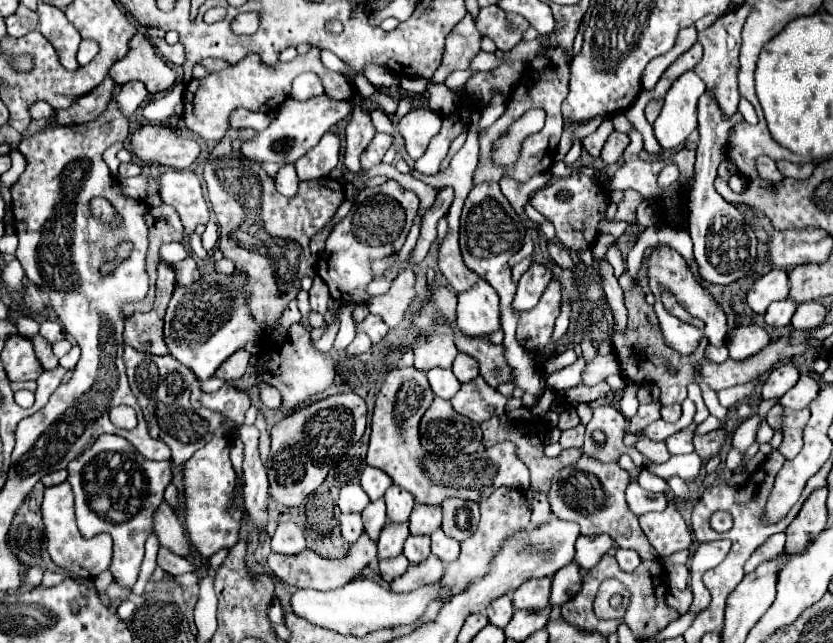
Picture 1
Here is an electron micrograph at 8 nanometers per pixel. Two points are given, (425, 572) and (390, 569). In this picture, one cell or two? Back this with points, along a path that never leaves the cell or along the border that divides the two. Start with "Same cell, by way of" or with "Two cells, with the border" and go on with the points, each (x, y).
Two cells, with the border (388, 585), (390, 581), (395, 580), (395, 578), (398, 578), (399, 576), (402, 576), (405, 572), (407, 572), (410, 564)

